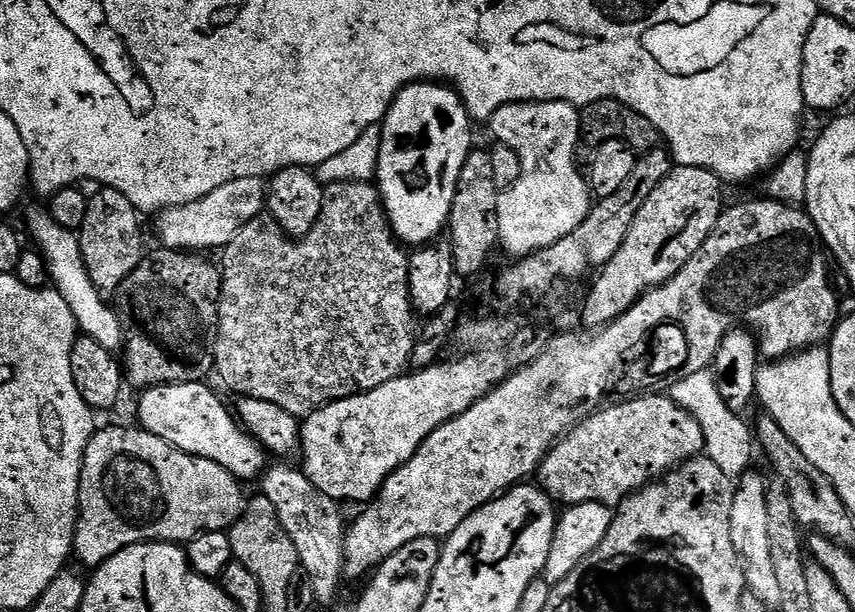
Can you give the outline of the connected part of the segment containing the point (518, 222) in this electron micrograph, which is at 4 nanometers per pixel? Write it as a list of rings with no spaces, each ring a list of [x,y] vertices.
[[[526,102],[502,106],[491,118],[490,127],[499,143],[510,146],[522,162],[522,178],[514,186],[503,189],[498,198],[498,230],[500,244],[512,258],[531,256],[544,248],[554,246],[566,234],[578,230],[592,208],[594,197],[583,171],[576,169],[576,144],[580,139],[580,113],[575,104],[566,102]]]

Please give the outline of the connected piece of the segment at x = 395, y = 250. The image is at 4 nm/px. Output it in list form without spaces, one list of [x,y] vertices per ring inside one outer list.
[[[338,182],[337,184],[329,184],[324,189],[324,201],[322,202],[322,214],[318,214],[318,222],[314,226],[314,230],[310,230],[310,234],[306,234],[303,238],[293,238],[287,236],[278,226],[278,222],[267,214],[255,216],[246,226],[242,226],[242,230],[238,230],[238,234],[234,234],[234,238],[222,249],[224,256],[224,264],[222,263],[222,271],[220,274],[220,325],[216,331],[216,366],[215,375],[220,375],[220,380],[232,392],[237,392],[237,397],[243,398],[262,398],[262,402],[274,402],[274,406],[282,406],[282,410],[286,410],[290,414],[294,414],[298,418],[305,418],[312,412],[324,408],[327,404],[338,402],[340,399],[348,399],[354,395],[361,395],[364,392],[370,392],[375,387],[382,386],[383,383],[390,382],[394,378],[405,375],[409,371],[412,355],[418,339],[418,324],[416,328],[417,313],[412,307],[412,298],[410,296],[410,286],[408,285],[408,257],[409,249],[405,247],[401,241],[396,239],[396,233],[392,231],[392,223],[388,221],[388,212],[384,209],[384,201],[380,199],[380,190],[375,183],[372,182]]]

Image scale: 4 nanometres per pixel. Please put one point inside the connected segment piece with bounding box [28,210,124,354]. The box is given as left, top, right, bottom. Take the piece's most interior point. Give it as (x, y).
(60, 247)

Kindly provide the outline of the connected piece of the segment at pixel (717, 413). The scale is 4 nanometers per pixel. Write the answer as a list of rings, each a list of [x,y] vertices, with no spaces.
[[[704,369],[698,374],[692,374],[684,378],[670,389],[672,401],[680,404],[702,426],[704,435],[704,452],[714,462],[714,466],[722,469],[722,474],[733,478],[739,478],[753,467],[751,443],[744,444],[744,424],[739,415],[730,411],[726,402],[722,400],[722,394],[718,392],[715,373],[711,369]]]

